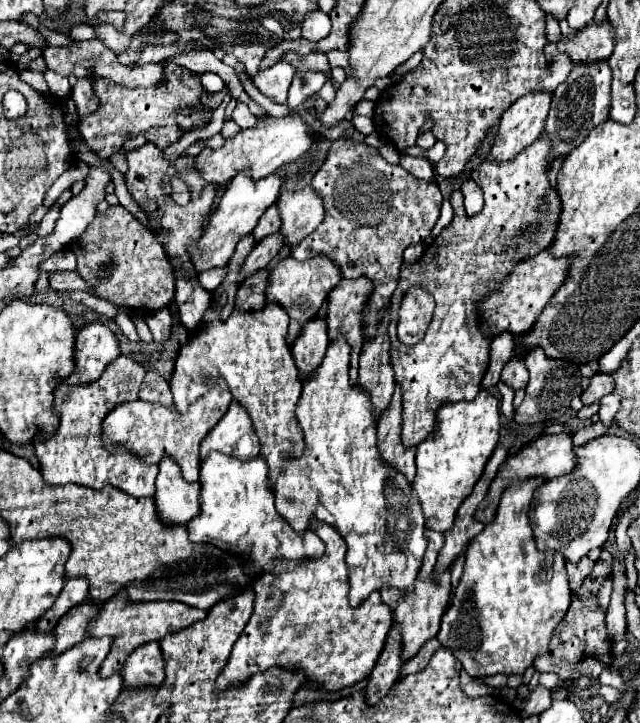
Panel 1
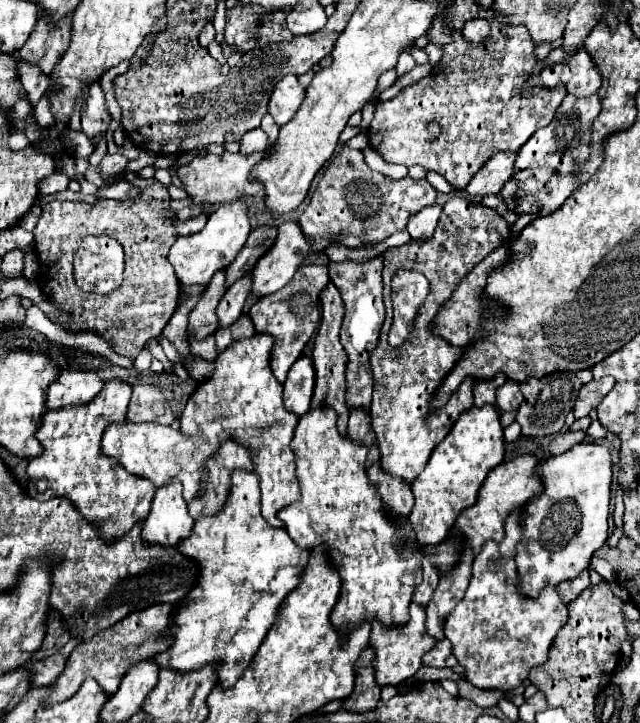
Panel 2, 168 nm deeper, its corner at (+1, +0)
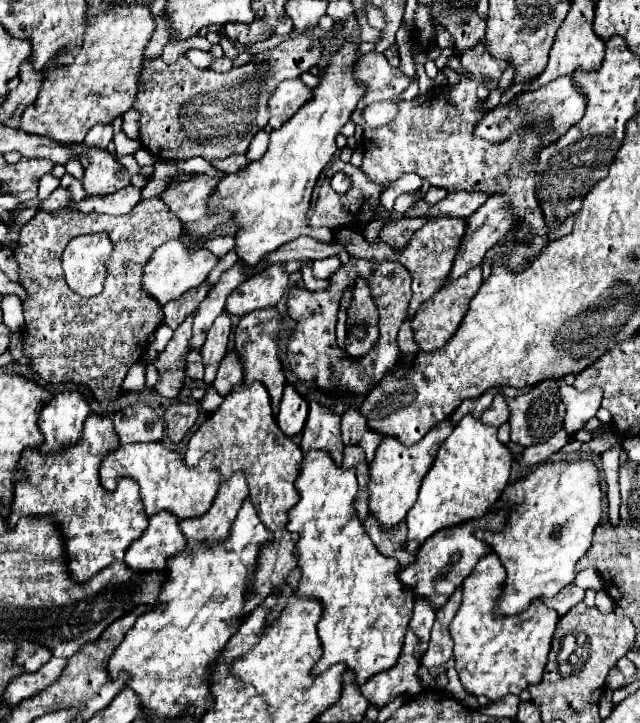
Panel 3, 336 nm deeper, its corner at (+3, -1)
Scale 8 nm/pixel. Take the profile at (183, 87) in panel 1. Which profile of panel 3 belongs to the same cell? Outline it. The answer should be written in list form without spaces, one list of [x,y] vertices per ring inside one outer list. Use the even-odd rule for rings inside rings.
[[[306,34],[288,38],[280,46],[252,56],[248,64],[232,68],[226,74],[218,74],[210,68],[200,70],[186,58],[186,54],[180,54],[174,64],[166,64],[160,56],[150,58],[144,64],[144,82],[140,82],[140,90],[134,102],[134,108],[140,112],[140,144],[158,160],[188,160],[194,156],[202,156],[206,160],[222,160],[232,154],[244,154],[256,132],[268,124],[268,98],[276,86],[286,78],[298,78],[302,72],[316,66],[320,58],[322,40],[310,38]]]

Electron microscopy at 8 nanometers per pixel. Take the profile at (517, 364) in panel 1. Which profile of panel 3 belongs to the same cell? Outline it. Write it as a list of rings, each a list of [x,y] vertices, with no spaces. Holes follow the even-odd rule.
[[[496,394],[492,406],[482,414],[482,422],[492,424],[492,426],[500,426],[504,422],[508,422],[510,418],[510,410],[506,404],[506,396],[504,394]]]

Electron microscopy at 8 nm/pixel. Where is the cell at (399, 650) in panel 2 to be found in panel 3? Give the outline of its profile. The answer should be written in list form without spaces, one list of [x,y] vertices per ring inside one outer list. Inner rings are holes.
[[[408,630],[406,642],[402,646],[396,666],[392,666],[392,670],[372,676],[368,684],[360,686],[362,694],[370,700],[370,704],[384,706],[402,692],[408,692],[408,694],[422,692],[422,682],[416,676],[416,672],[420,668],[420,660],[414,654],[418,644],[420,644],[420,640],[416,638],[416,634],[412,634],[412,630]]]

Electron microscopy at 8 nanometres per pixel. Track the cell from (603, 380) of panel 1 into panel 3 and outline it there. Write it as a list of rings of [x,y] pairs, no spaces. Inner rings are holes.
[[[560,384],[560,394],[566,404],[566,418],[564,418],[564,428],[568,434],[574,434],[576,430],[584,428],[584,424],[596,416],[600,402],[602,402],[602,390],[600,388],[590,388],[590,390],[576,390],[574,386]]]

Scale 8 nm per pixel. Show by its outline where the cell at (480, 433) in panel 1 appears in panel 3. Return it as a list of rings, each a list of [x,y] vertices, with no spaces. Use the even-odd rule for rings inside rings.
[[[464,416],[450,434],[450,438],[440,446],[430,472],[422,480],[418,500],[406,516],[408,552],[416,554],[424,540],[430,538],[434,532],[466,520],[480,518],[498,502],[510,478],[512,454],[496,438],[496,434],[496,426],[488,426],[474,416]]]

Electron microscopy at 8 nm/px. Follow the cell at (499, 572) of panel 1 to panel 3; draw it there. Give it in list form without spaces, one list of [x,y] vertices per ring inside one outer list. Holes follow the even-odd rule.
[[[494,552],[480,558],[472,574],[462,582],[462,606],[450,624],[454,640],[456,672],[466,692],[486,696],[492,702],[506,694],[520,694],[530,684],[540,682],[550,652],[550,640],[560,616],[556,610],[534,600],[528,610],[514,616],[500,616],[494,612],[506,582],[506,570]]]

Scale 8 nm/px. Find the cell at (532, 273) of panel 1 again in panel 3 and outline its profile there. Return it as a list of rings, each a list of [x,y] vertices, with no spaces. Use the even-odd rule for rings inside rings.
[[[476,266],[476,268],[468,270],[468,274],[460,276],[460,280],[448,282],[434,298],[430,298],[428,302],[424,302],[420,306],[420,310],[416,312],[416,316],[412,320],[412,330],[414,330],[418,346],[424,352],[434,352],[434,350],[444,348],[444,344],[454,336],[454,332],[458,330],[458,326],[464,318],[464,312],[468,310],[468,302],[480,288],[480,280],[482,280],[482,270],[480,270],[480,266]]]

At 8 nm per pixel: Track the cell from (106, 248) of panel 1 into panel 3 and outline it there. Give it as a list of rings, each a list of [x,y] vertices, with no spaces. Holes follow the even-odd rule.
[[[160,196],[140,200],[128,214],[110,216],[98,212],[80,212],[80,210],[58,210],[58,212],[44,212],[40,210],[28,224],[20,230],[20,250],[14,254],[20,266],[20,284],[28,290],[28,300],[24,302],[24,316],[26,316],[26,330],[24,330],[24,356],[32,360],[32,370],[46,382],[74,382],[86,384],[94,392],[94,396],[106,406],[106,402],[114,400],[122,390],[122,380],[132,364],[140,362],[148,350],[148,340],[152,338],[154,330],[162,322],[162,306],[154,302],[148,294],[142,294],[140,280],[144,276],[144,262],[152,256],[156,246],[162,246],[168,240],[176,240],[182,236],[182,222],[168,210],[166,202],[160,202]],[[92,232],[106,232],[114,244],[114,250],[106,262],[106,284],[98,296],[82,298],[74,294],[62,272],[62,252],[66,244],[82,234]]]

